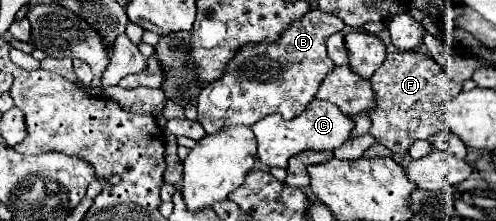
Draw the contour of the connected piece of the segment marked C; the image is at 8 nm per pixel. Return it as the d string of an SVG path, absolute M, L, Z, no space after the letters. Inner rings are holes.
M314 100L314 104L310 104L306 108L306 112L302 112L300 116L296 116L292 120L284 120L278 114L270 114L270 116L258 120L252 126L252 132L258 142L260 162L270 168L272 166L288 168L288 158L302 150L336 150L338 146L342 146L348 140L352 128L354 128L354 122L348 116L344 116L332 102Z

